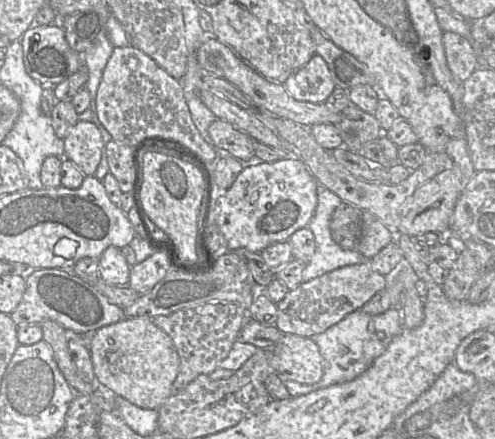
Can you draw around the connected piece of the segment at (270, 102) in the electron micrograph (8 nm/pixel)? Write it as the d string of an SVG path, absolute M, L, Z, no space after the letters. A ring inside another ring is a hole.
M216 37L208 38L198 47L196 58L203 71L207 71L228 80L243 94L249 97L257 106L263 107L281 118L292 120L305 126L312 126L320 123L338 125L342 119L342 113L329 109L325 102L311 103L295 100L286 91L282 83L274 82L262 76L242 60L231 47L223 44Z

